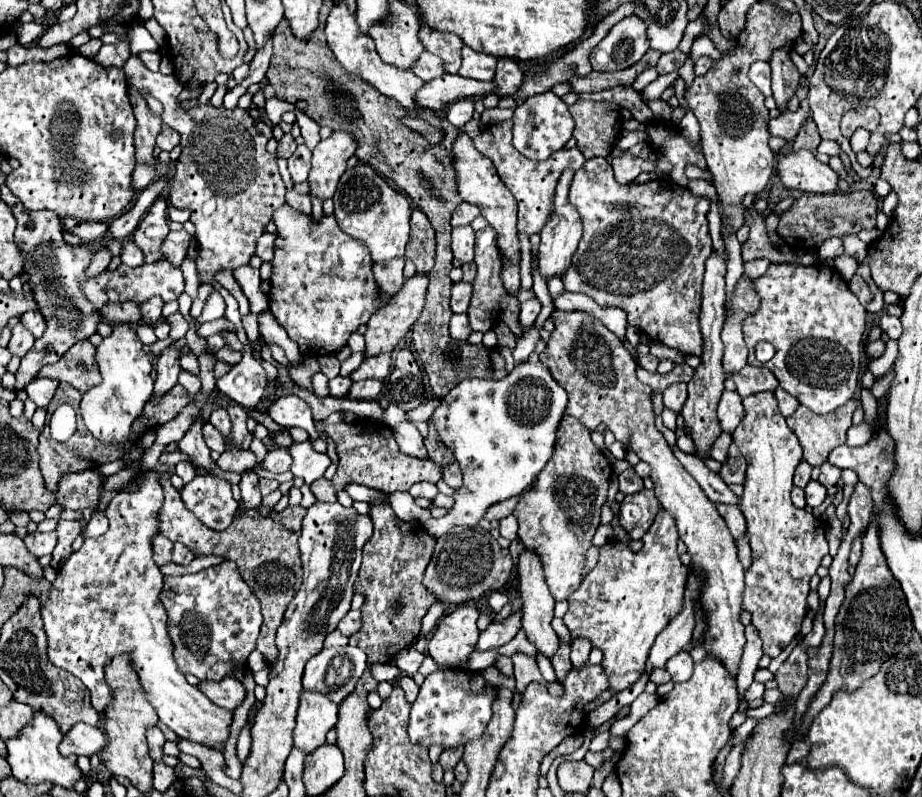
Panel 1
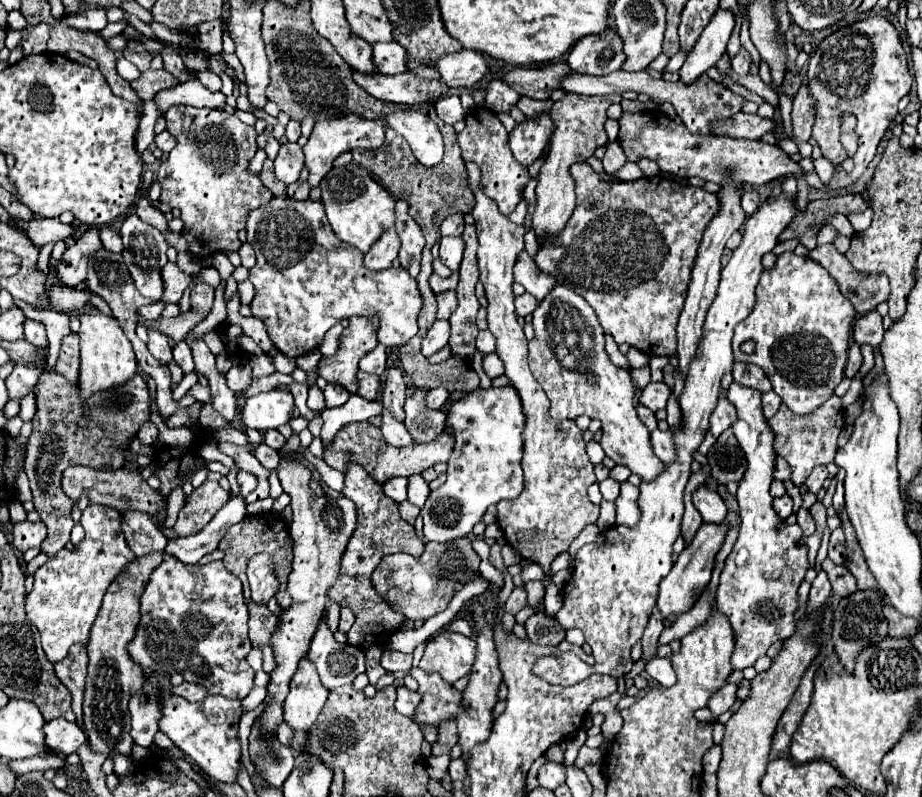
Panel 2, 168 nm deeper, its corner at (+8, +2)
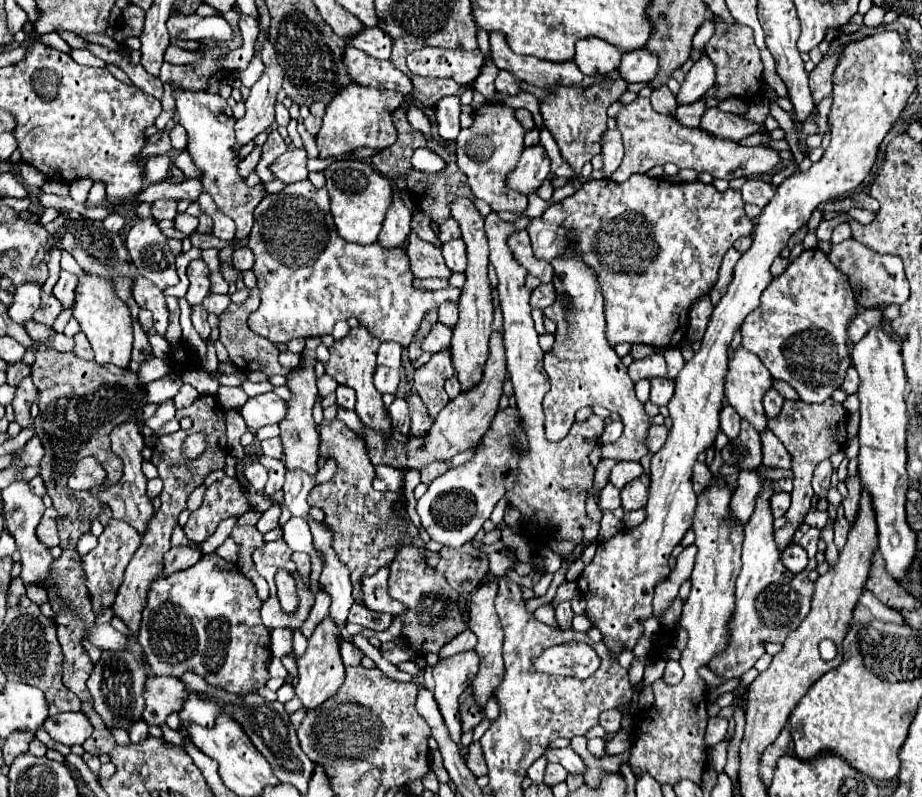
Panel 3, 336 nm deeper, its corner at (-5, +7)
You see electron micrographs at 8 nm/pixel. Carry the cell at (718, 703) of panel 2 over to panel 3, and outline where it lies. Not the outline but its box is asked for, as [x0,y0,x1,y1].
[705,717,727,747]

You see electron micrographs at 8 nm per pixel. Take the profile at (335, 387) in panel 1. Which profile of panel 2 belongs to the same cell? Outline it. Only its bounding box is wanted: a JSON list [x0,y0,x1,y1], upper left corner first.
[324,384,352,408]

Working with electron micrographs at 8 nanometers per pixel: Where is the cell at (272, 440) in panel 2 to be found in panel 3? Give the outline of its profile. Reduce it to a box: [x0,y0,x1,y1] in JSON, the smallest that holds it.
[279,349,319,473]

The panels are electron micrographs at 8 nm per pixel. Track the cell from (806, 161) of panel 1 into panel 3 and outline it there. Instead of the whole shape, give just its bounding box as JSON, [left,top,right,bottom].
[611,97,781,183]

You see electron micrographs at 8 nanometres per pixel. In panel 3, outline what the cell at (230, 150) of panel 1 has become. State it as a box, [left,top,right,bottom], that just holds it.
[173,89,265,239]

